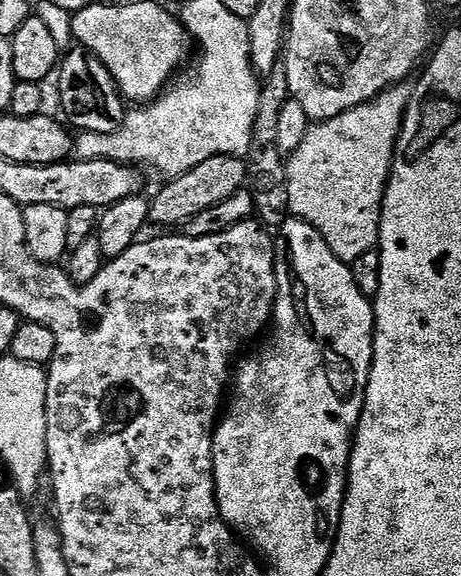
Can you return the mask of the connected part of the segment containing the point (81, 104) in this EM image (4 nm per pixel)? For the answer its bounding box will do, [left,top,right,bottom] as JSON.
[57,45,125,135]

